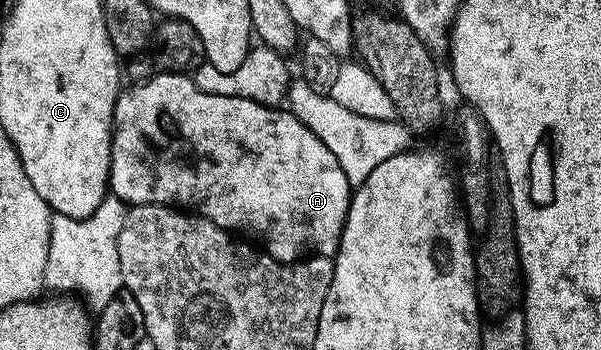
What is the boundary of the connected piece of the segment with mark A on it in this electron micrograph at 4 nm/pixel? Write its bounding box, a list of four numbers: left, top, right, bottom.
[109,72,351,264]

